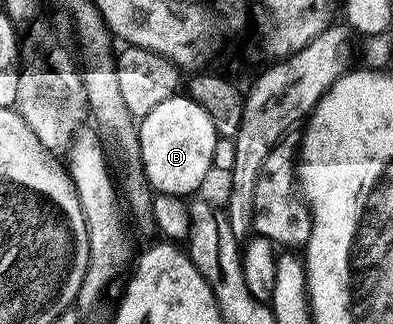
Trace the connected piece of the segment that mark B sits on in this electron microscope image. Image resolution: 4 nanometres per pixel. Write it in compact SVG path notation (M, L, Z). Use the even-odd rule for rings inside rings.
M188 94L168 96L146 116L140 117L137 137L150 189L176 198L185 198L188 192L198 191L204 175L213 167L213 155L219 139L207 110L203 110L203 106L199 106Z

